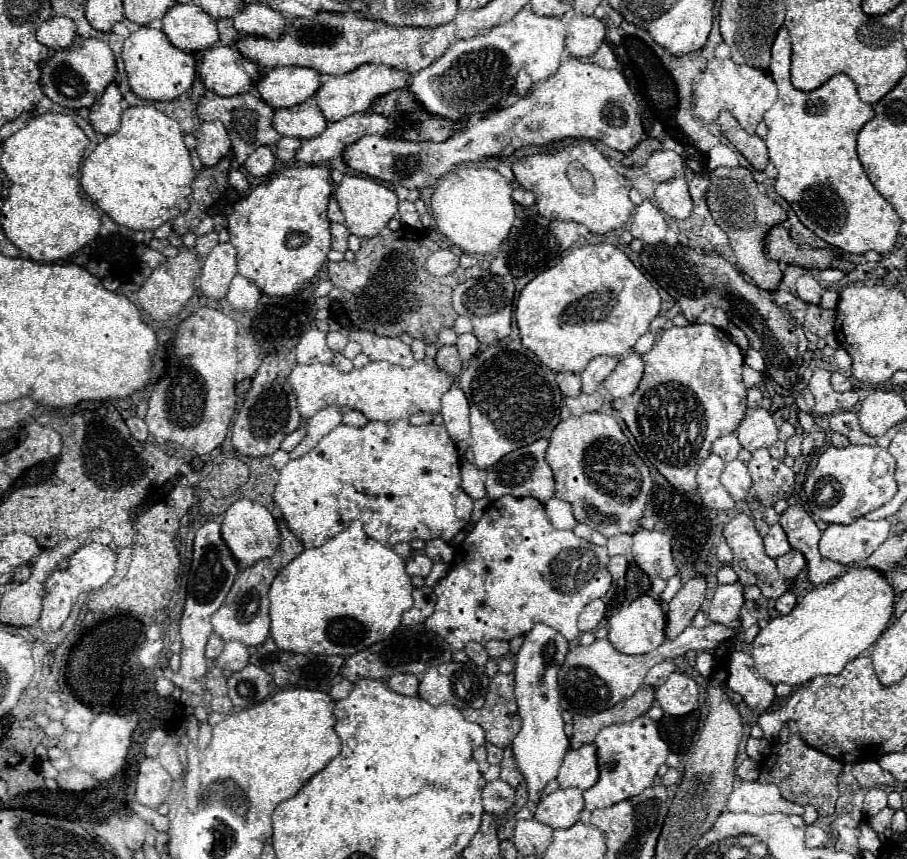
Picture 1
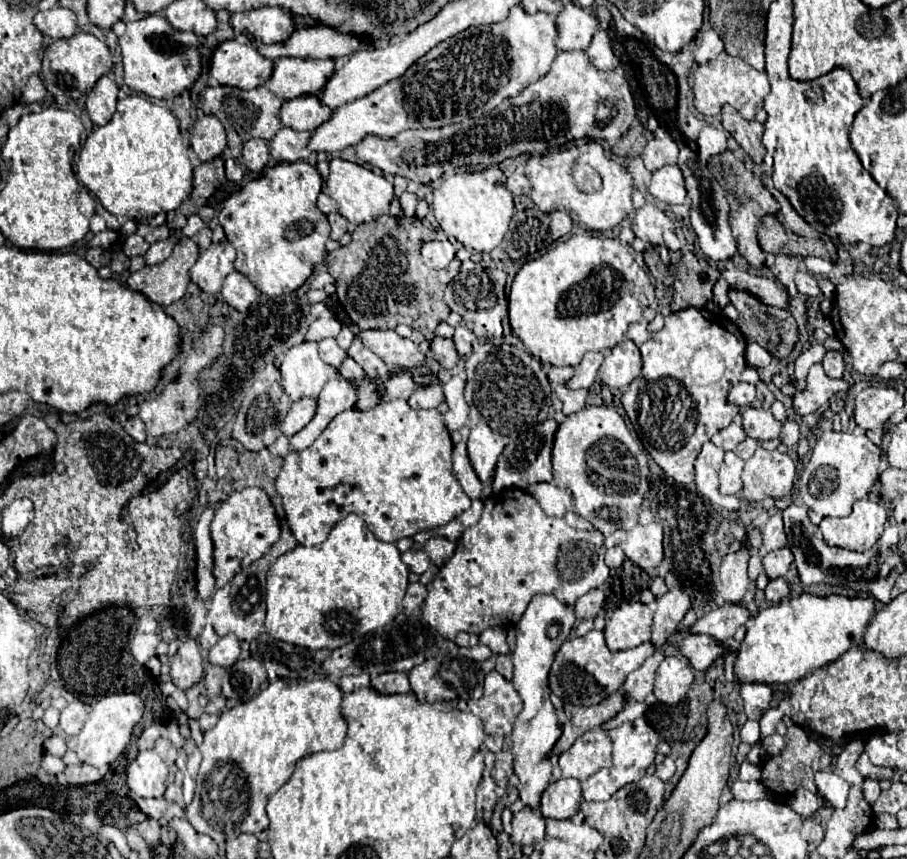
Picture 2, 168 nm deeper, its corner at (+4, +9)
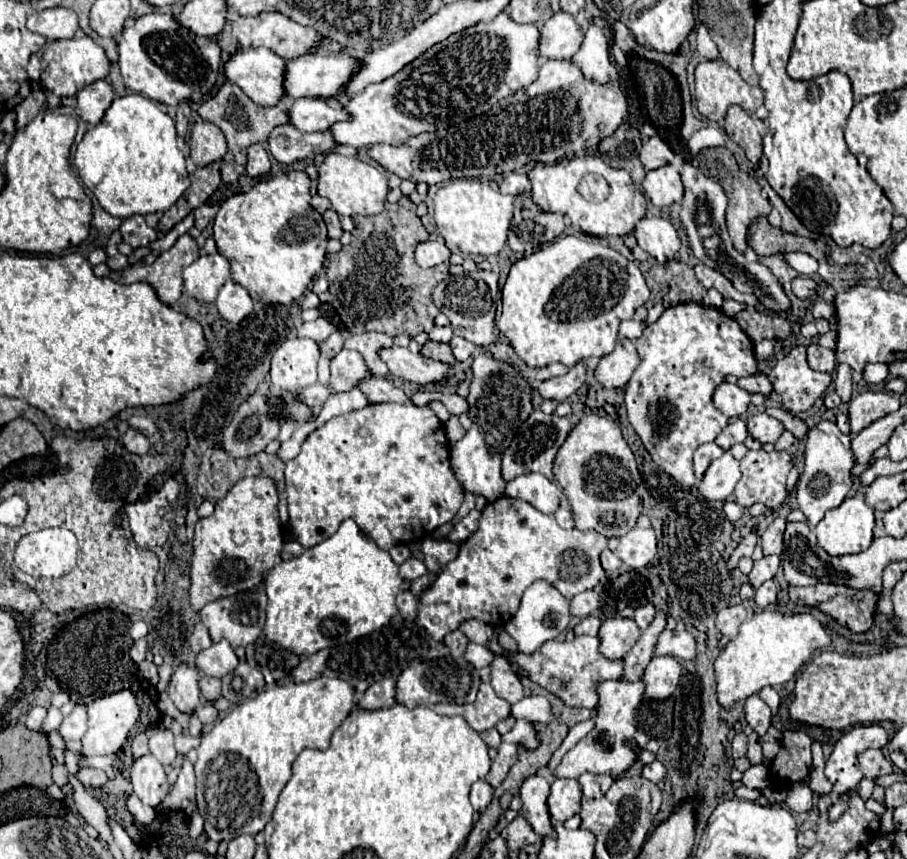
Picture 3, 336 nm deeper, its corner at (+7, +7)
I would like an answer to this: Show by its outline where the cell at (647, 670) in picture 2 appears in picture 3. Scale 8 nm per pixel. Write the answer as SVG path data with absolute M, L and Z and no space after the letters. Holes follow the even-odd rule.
M605 680L597 686L597 716L595 728L581 738L561 760L555 770L557 778L579 778L583 772L593 774L611 774L619 778L637 762L637 742L635 742L635 708L641 702L645 692L643 680L623 682L623 680Z

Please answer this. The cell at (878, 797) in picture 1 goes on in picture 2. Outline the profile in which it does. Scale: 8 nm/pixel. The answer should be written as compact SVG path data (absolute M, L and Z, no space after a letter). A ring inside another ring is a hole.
M866 778L864 780L864 798L866 798L866 802L874 804L878 796L880 796L880 784L878 784L878 780Z

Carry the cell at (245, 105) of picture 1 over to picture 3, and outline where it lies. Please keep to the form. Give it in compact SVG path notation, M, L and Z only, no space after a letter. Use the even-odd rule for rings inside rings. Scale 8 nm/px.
M225 82L219 92L215 94L215 98L207 100L205 104L201 104L201 108L197 110L199 116L205 120L205 122L211 122L215 126L221 128L221 132L225 134L227 138L227 144L229 144L229 150L231 154L235 156L235 162L239 166L245 166L247 164L247 148L255 142L265 142L269 132L279 126L279 124L287 124L289 118L287 118L287 110L291 108L293 104L293 98L291 96L285 96L277 106L273 108L263 108L263 106L257 106L255 102L251 102L245 92L231 84L231 82Z

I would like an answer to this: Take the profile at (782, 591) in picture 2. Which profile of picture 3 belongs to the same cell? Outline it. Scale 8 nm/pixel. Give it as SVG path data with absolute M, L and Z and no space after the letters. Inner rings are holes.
M767 580L755 594L755 604L759 608L771 608L777 602L777 584L773 580Z

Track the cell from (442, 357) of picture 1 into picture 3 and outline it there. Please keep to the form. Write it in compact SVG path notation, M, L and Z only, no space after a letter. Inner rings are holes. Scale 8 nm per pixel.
M429 340L427 344L423 344L421 354L423 354L425 358L431 358L431 360L439 360L439 362L445 362L445 364L455 364L455 358L453 358L453 354L451 354L449 344L441 344L441 342Z

